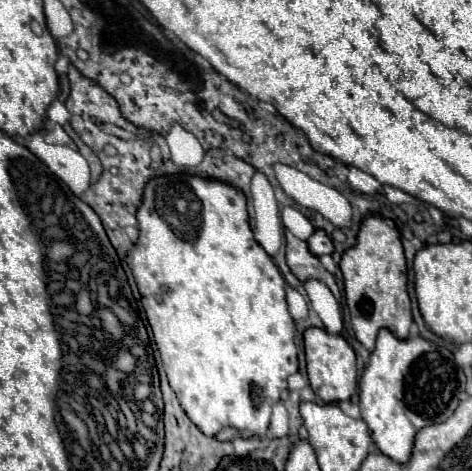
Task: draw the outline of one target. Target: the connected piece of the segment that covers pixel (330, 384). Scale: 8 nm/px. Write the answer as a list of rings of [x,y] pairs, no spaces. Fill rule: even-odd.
[[[309,328],[305,332],[305,356],[307,356],[307,374],[313,392],[327,404],[349,400],[357,390],[357,366],[355,352],[345,342],[343,336],[325,334],[325,330]]]

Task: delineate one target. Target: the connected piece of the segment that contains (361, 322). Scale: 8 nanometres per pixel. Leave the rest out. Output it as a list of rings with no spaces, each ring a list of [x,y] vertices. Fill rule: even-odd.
[[[367,216],[359,228],[357,234],[357,244],[353,248],[349,248],[339,264],[341,272],[343,272],[343,284],[345,284],[345,302],[347,308],[351,312],[351,328],[355,332],[355,338],[361,342],[363,348],[367,348],[369,352],[373,352],[375,348],[375,338],[377,332],[381,328],[387,328],[389,332],[393,332],[395,338],[399,340],[407,340],[411,334],[411,300],[407,294],[407,266],[405,266],[405,254],[403,254],[403,246],[399,240],[399,230],[397,226],[381,216]]]

